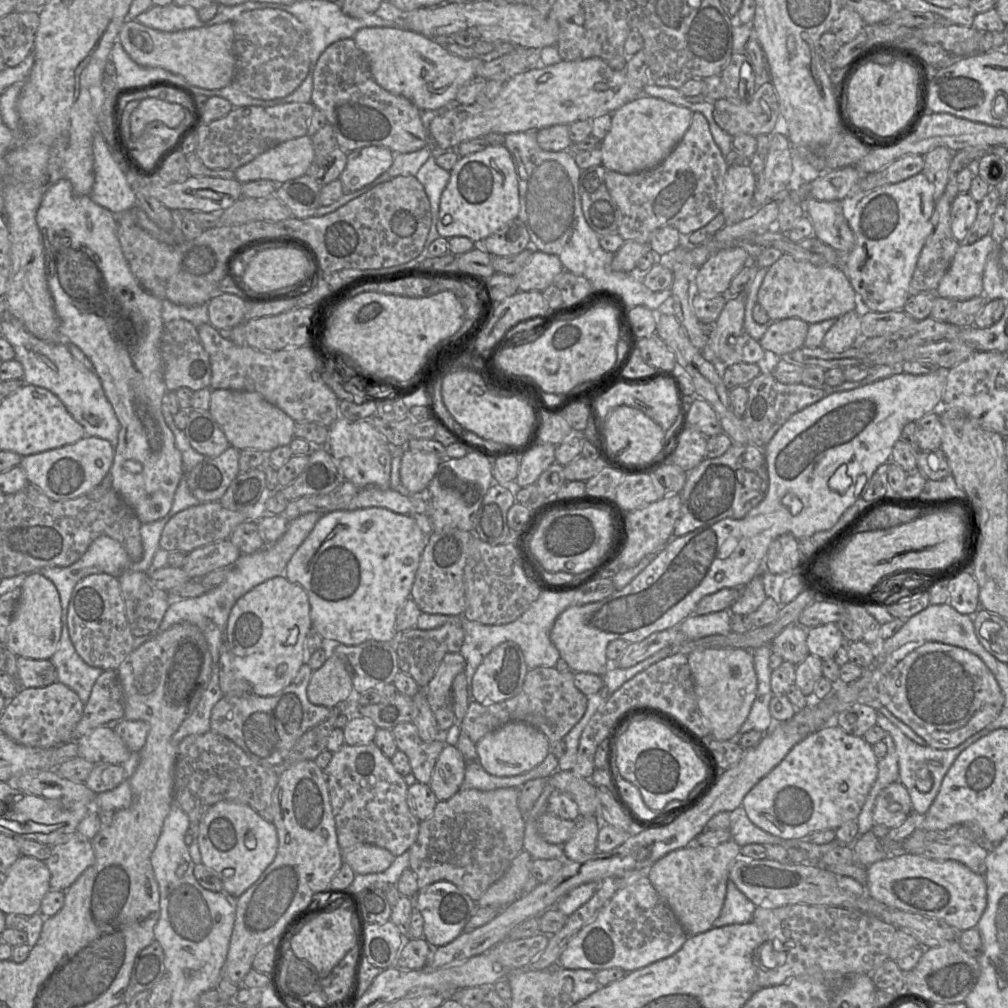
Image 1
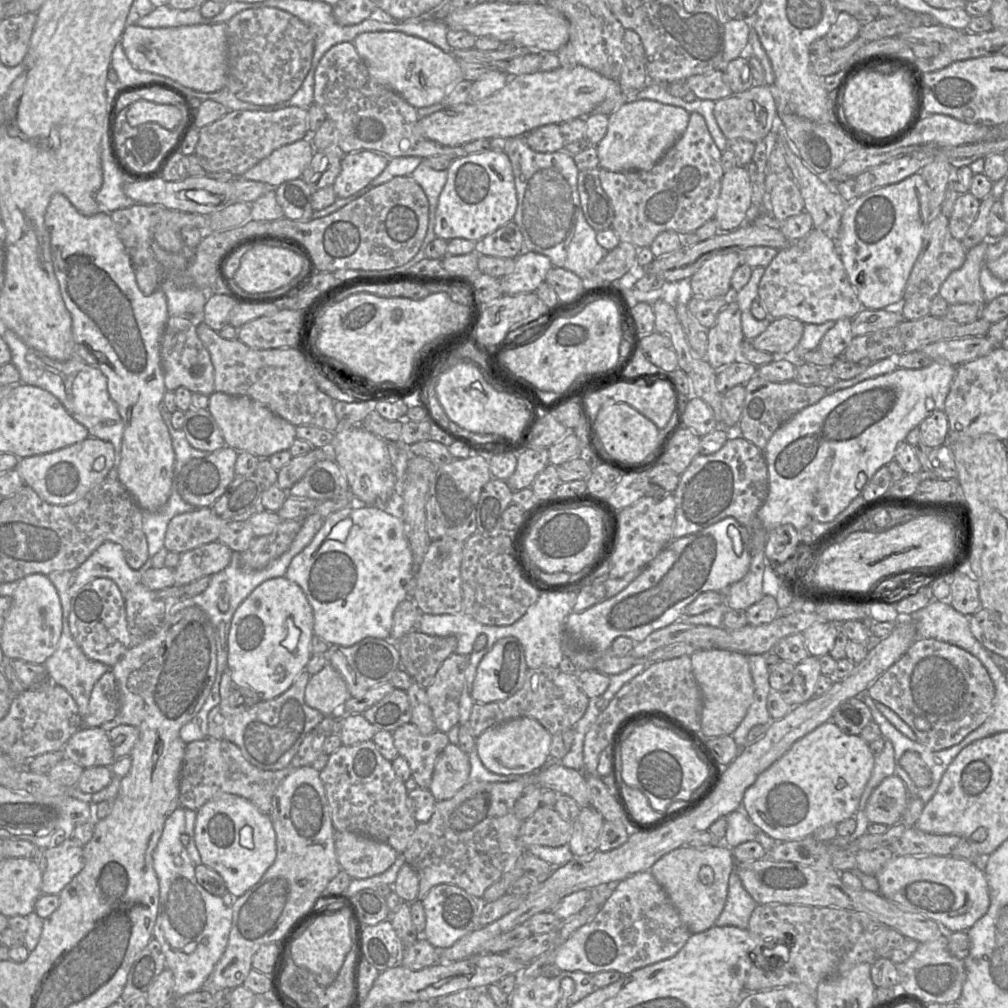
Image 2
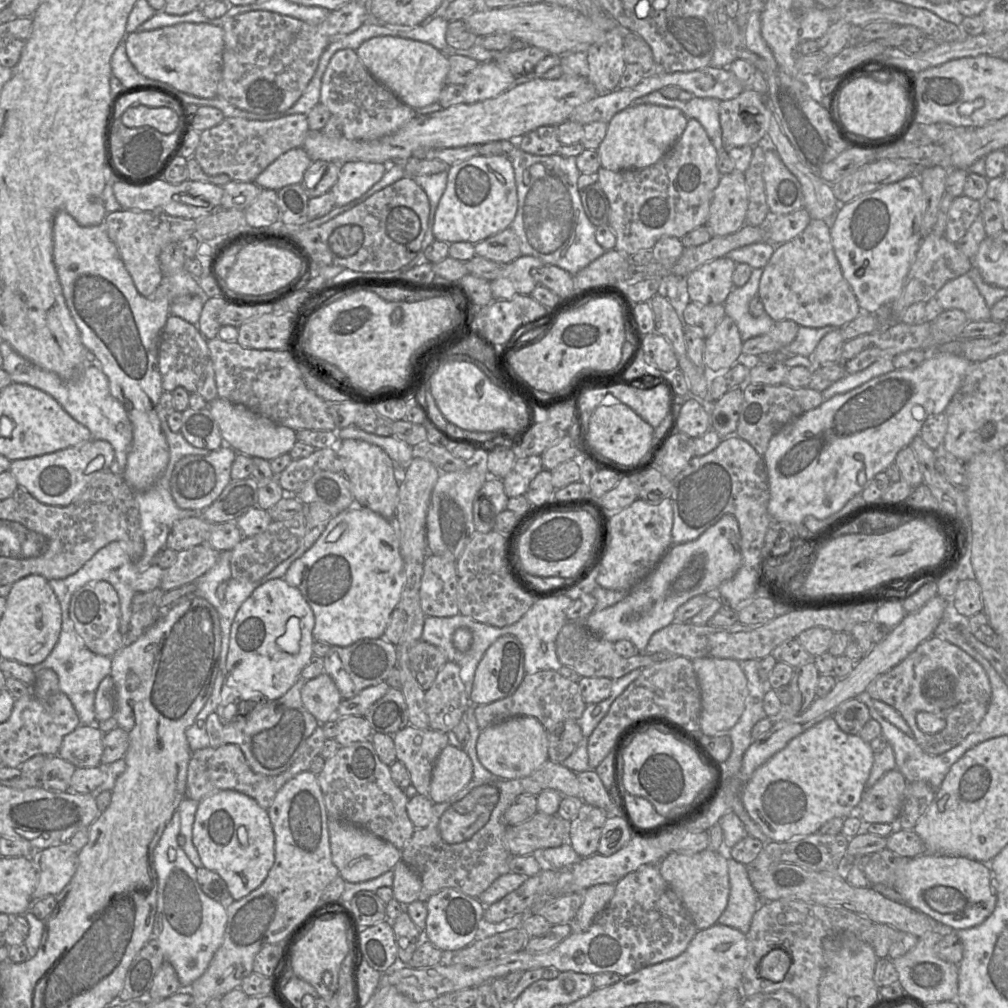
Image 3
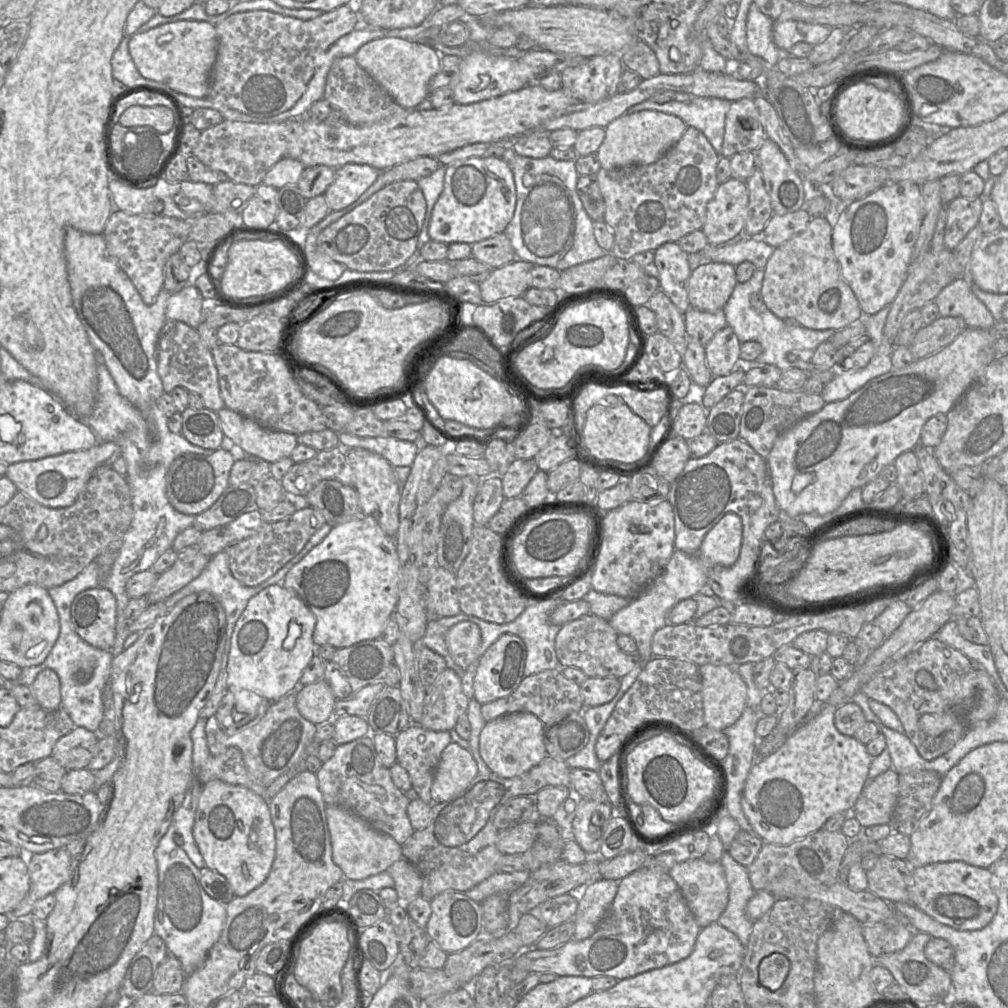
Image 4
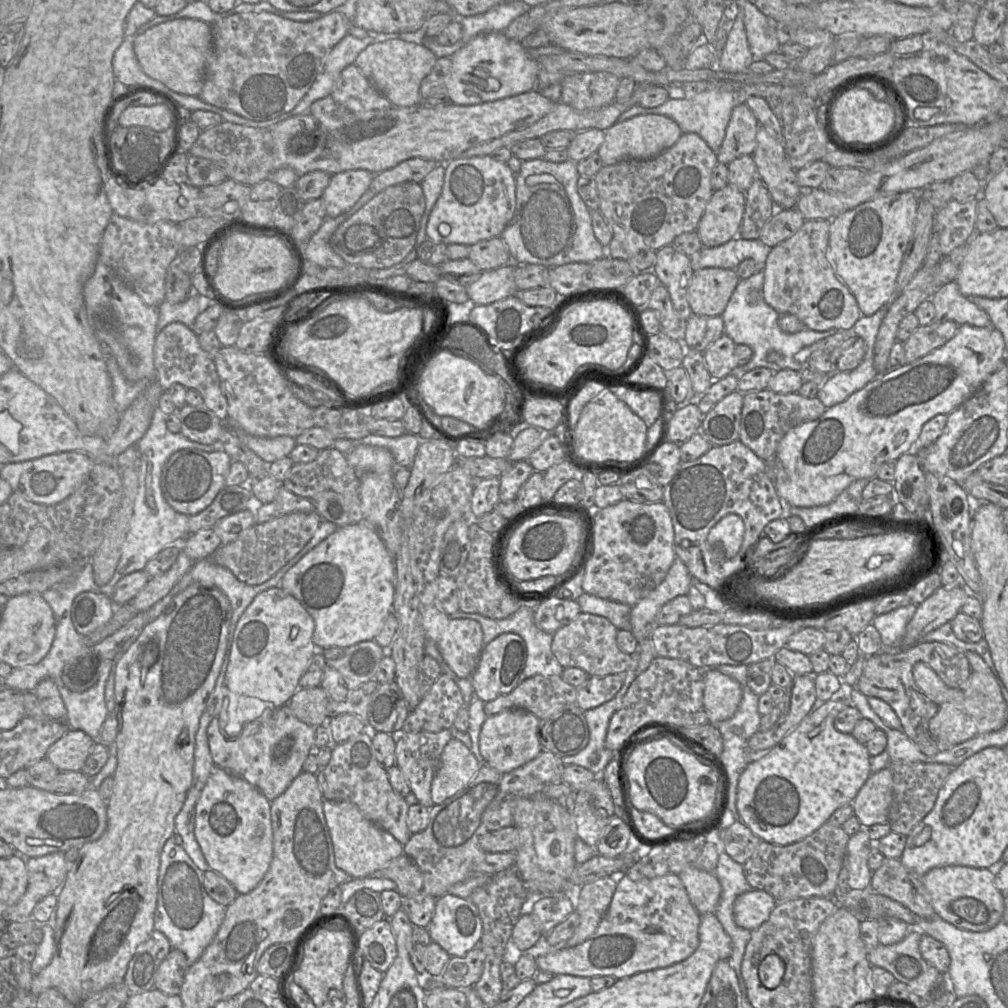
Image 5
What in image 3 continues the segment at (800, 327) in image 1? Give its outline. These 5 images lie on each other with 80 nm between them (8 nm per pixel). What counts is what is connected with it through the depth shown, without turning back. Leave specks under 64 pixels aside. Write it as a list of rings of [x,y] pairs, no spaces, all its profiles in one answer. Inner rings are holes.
[[[793,320],[775,322],[767,334],[751,338],[742,344],[742,355],[759,356],[777,352],[789,345],[796,337],[799,325]]]

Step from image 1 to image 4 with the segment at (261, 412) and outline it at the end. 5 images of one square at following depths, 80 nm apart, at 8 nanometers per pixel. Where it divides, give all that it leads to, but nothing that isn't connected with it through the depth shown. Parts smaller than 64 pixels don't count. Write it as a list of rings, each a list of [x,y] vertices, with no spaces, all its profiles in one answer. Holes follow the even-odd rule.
[[[227,407],[220,409],[217,415],[225,437],[247,454],[260,457],[270,464],[290,457],[298,445],[296,435],[264,428]]]

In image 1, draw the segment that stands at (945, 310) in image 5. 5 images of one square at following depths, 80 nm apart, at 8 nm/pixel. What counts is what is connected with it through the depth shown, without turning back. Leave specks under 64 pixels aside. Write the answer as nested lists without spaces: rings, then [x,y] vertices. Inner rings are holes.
[[[991,234],[985,235],[973,244],[960,243],[937,287],[937,296],[955,301],[983,295],[984,269],[995,245]]]

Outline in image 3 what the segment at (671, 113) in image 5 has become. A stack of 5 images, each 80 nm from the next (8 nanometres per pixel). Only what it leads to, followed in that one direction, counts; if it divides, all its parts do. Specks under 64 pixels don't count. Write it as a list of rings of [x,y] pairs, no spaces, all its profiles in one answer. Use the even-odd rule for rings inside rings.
[[[654,91],[635,99],[630,106],[654,104],[681,110],[688,119],[695,119],[703,126],[717,152],[722,153],[726,150],[722,143],[722,130],[719,120],[720,102],[716,98],[698,98],[695,96],[684,102],[679,99],[665,98],[660,91]]]

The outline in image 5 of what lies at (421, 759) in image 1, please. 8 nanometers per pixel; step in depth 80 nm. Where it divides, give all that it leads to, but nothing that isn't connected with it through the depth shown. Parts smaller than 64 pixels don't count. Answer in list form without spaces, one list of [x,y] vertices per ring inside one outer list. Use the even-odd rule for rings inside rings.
[[[444,729],[438,733],[428,731],[402,733],[402,731],[394,731],[393,734],[394,737],[397,737],[396,765],[407,779],[411,792],[417,797],[418,803],[431,808],[434,805],[431,796],[431,785],[440,768],[442,752],[452,738],[450,729]]]

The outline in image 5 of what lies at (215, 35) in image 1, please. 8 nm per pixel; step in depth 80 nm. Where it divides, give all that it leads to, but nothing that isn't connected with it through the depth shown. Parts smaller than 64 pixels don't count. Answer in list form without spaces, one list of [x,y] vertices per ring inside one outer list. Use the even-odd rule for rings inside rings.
[[[179,18],[158,24],[135,37],[133,50],[142,70],[170,90],[199,96],[212,49],[212,26],[202,20]]]

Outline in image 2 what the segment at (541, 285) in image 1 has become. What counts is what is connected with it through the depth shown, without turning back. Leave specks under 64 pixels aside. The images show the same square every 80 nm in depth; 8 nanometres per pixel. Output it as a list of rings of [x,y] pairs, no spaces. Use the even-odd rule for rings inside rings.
[[[522,251],[515,259],[511,273],[500,278],[503,295],[535,292],[545,281],[548,271],[553,267],[550,259],[542,254]]]

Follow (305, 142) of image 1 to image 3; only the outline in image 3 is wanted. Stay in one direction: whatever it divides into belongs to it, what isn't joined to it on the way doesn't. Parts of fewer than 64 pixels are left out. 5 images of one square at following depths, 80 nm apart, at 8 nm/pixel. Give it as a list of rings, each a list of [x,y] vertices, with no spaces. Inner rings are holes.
[[[302,147],[290,149],[264,169],[254,183],[262,189],[275,191],[288,185],[300,184],[312,162]]]

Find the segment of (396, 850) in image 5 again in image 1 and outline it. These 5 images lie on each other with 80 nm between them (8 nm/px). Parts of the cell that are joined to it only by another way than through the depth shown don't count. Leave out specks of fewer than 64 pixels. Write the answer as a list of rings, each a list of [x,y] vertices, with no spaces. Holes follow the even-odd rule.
[[[356,844],[342,851],[342,861],[348,864],[355,874],[383,872],[395,858],[387,849],[372,844]]]

